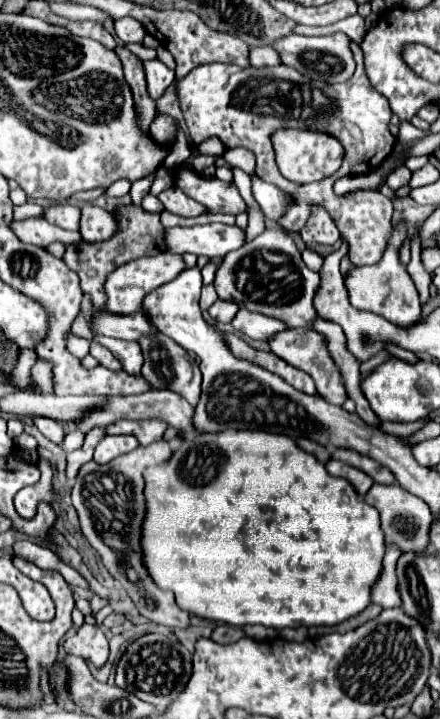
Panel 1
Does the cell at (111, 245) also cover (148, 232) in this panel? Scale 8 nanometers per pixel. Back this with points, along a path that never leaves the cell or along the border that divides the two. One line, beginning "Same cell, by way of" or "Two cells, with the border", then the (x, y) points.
Same cell, by way of (130, 235)

